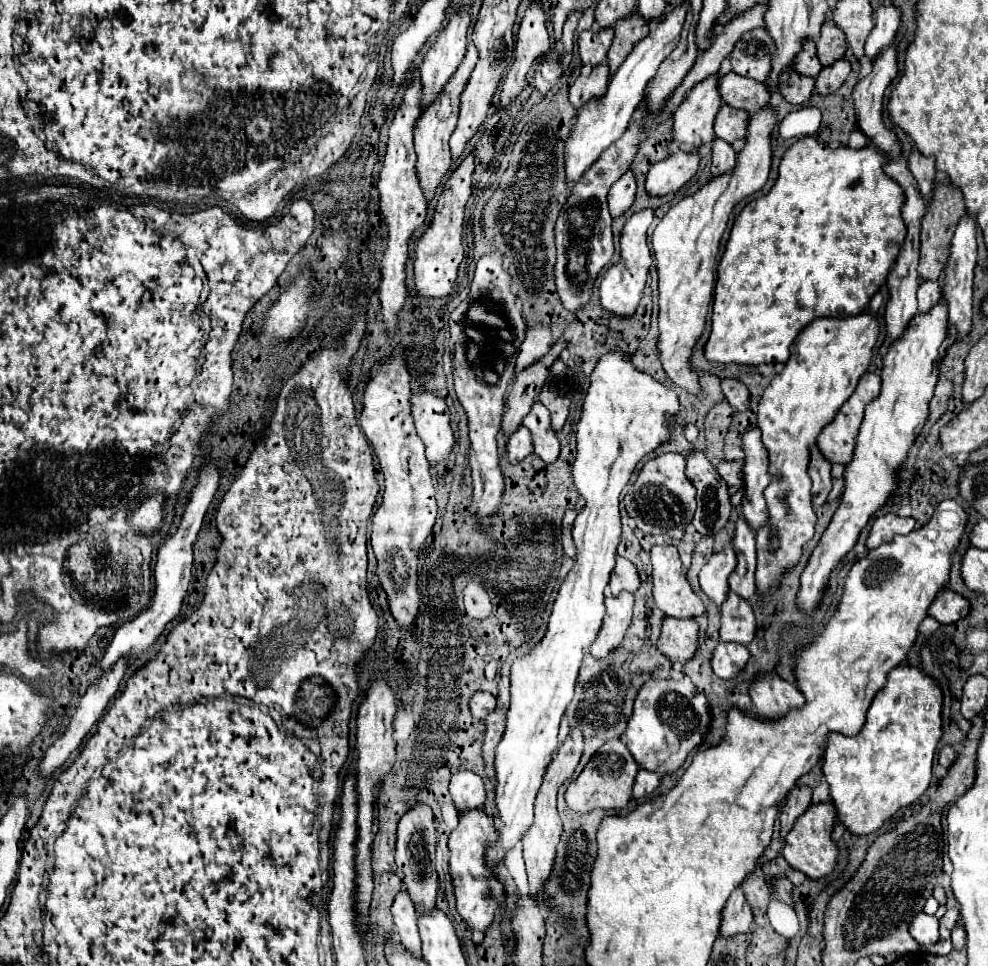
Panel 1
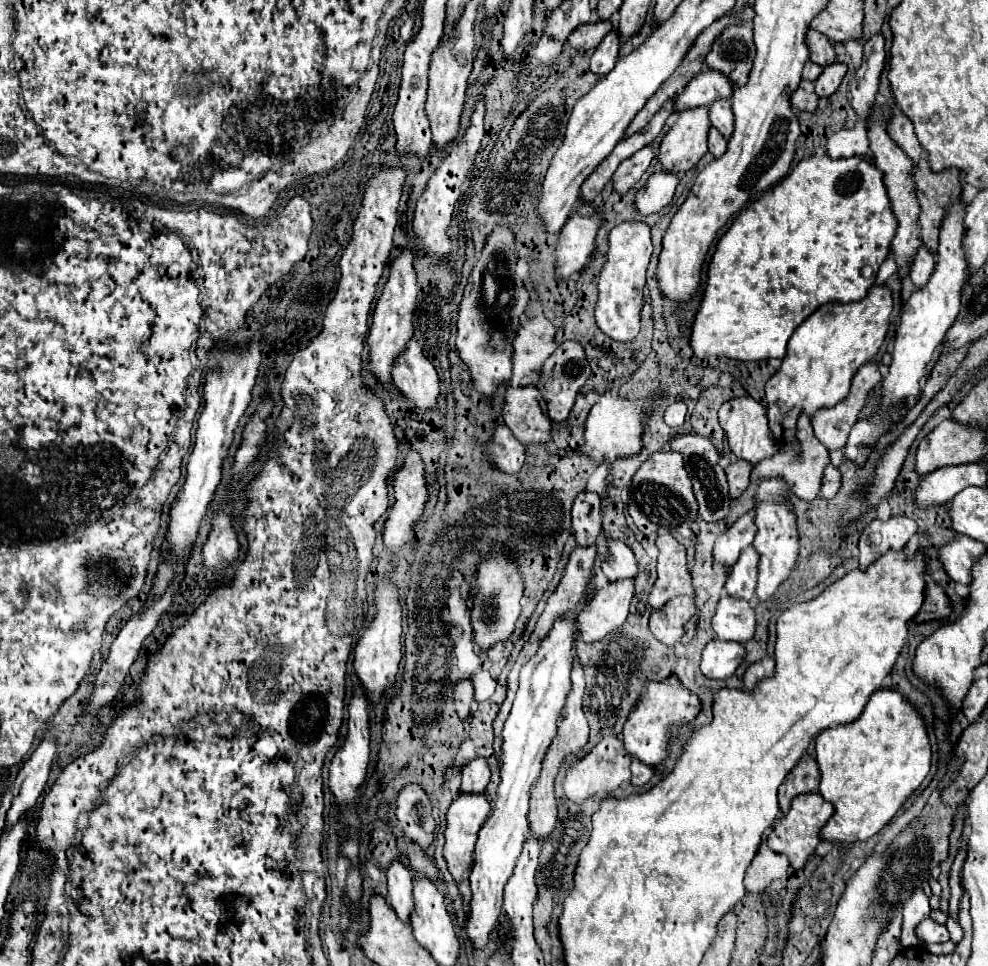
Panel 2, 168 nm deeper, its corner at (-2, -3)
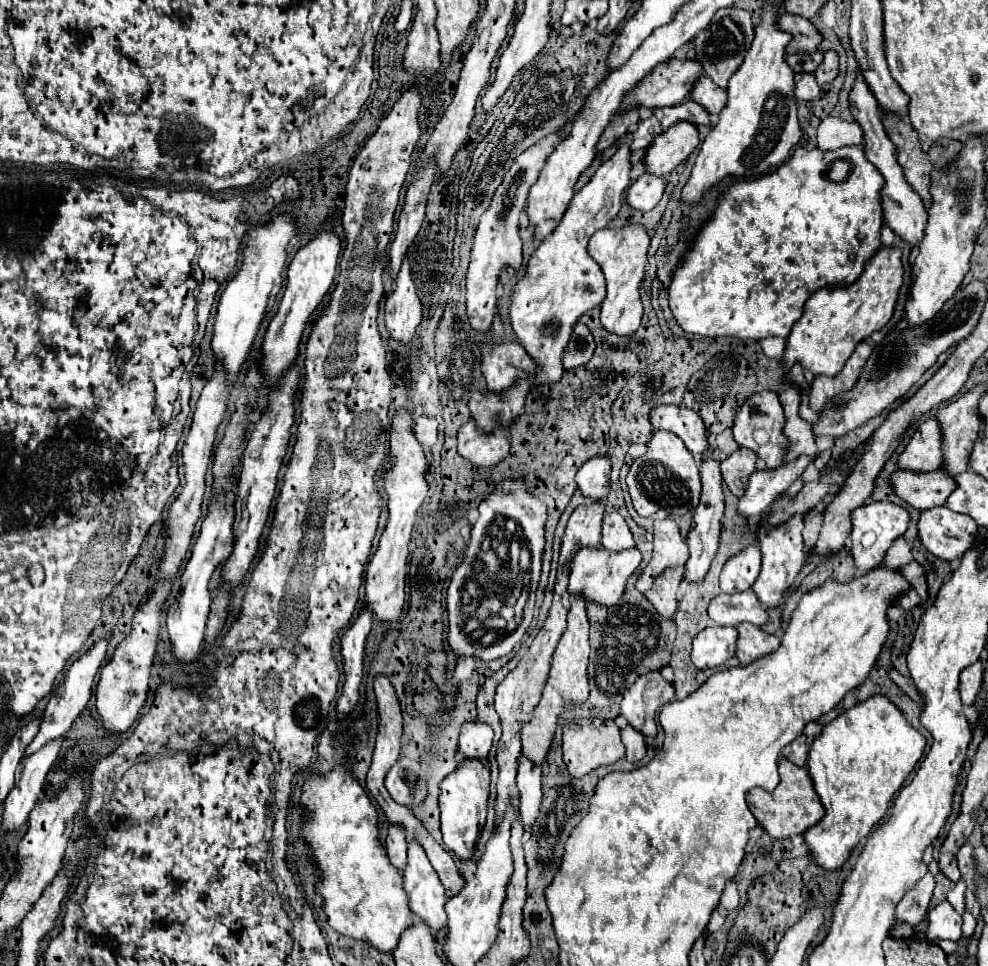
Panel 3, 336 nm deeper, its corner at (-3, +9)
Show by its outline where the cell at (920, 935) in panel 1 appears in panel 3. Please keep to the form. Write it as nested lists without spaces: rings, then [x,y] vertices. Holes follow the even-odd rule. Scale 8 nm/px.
[[[948,900],[938,902],[938,906],[930,910],[928,920],[930,920],[930,928],[928,928],[930,940],[936,942],[938,938],[944,938],[958,942],[962,938],[962,916],[952,908]]]

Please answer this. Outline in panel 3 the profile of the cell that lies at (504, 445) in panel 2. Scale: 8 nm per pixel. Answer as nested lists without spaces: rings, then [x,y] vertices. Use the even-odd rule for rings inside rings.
[[[468,420],[458,430],[458,454],[482,468],[496,466],[510,452],[510,442],[506,432],[494,432],[494,436],[478,436],[474,432],[474,422]]]

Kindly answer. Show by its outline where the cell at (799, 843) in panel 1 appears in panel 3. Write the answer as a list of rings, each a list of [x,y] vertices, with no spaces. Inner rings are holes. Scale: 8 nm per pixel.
[[[780,758],[778,762],[780,772],[780,784],[768,792],[764,788],[752,788],[748,792],[748,806],[752,814],[756,816],[758,824],[772,836],[772,838],[790,838],[792,834],[804,834],[806,828],[818,824],[824,816],[822,802],[818,794],[814,792],[814,784],[810,780],[808,770],[788,762],[786,758]]]

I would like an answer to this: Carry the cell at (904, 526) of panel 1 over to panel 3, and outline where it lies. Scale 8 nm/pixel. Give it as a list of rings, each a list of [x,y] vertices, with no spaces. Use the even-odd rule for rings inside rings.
[[[866,502],[852,510],[852,532],[850,532],[850,554],[858,568],[872,570],[876,568],[892,542],[902,536],[908,528],[908,512],[892,502]]]

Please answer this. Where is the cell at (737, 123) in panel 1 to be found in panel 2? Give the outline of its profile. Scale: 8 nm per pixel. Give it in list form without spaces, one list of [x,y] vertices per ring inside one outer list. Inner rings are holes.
[[[717,100],[709,106],[709,118],[711,124],[725,136],[731,138],[733,134],[733,112],[731,112],[731,102],[729,100]]]

